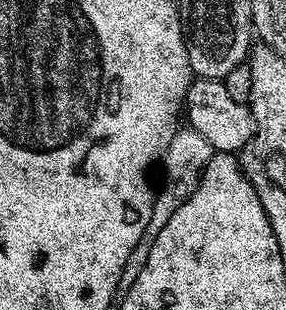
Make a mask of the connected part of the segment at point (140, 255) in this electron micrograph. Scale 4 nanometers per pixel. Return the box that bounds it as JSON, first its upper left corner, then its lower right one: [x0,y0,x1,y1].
[119,126,214,289]

